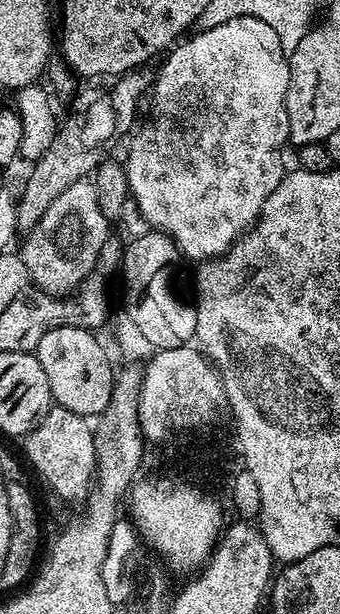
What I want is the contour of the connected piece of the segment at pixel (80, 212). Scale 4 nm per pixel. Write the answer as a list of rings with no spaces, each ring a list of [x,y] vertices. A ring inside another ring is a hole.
[[[89,180],[72,183],[72,187],[68,187],[68,191],[64,191],[64,195],[60,195],[60,199],[56,199],[52,207],[48,207],[48,211],[44,211],[40,223],[36,223],[36,227],[29,230],[27,237],[30,238],[27,239],[26,246],[20,249],[22,261],[31,272],[30,281],[46,293],[53,295],[74,293],[82,281],[94,272],[94,264],[108,236],[106,228],[108,228],[108,222],[100,211],[95,186]]]

